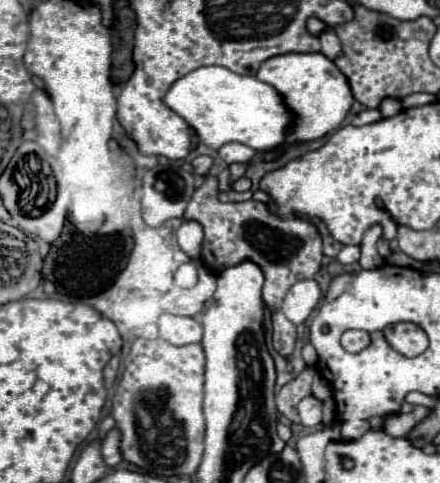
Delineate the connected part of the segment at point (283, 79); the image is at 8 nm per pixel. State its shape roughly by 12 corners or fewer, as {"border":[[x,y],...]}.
{"border":[[323,53],[271,57],[255,77],[283,95],[295,127],[263,161],[323,139],[355,101]]}

